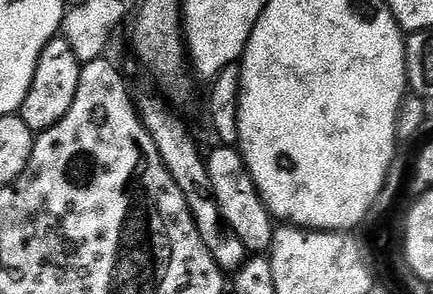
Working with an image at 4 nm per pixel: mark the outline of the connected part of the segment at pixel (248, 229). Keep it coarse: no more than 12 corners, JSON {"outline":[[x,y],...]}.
{"outline":[[236,146],[208,175],[225,224],[249,255],[272,249],[274,219]]}

